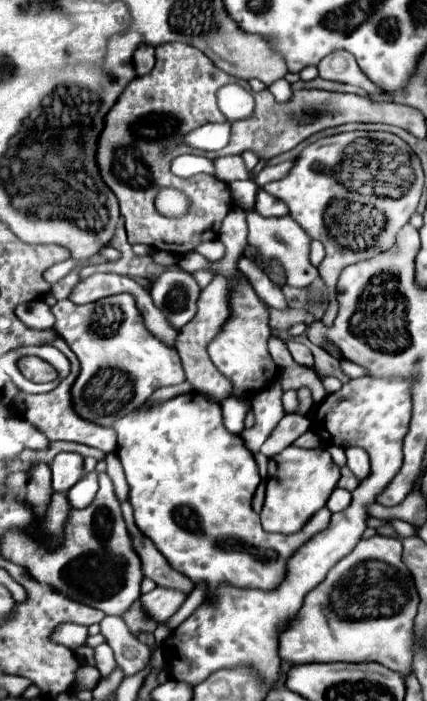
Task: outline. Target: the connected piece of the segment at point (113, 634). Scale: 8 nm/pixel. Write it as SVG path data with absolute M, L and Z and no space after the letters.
M104 617L100 621L100 633L106 637L106 643L114 649L116 663L122 669L124 677L140 673L150 661L150 649L140 643L120 617Z

